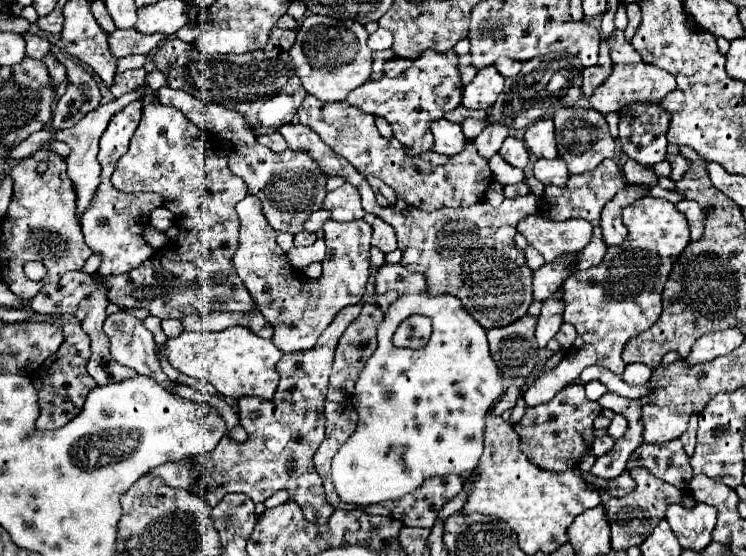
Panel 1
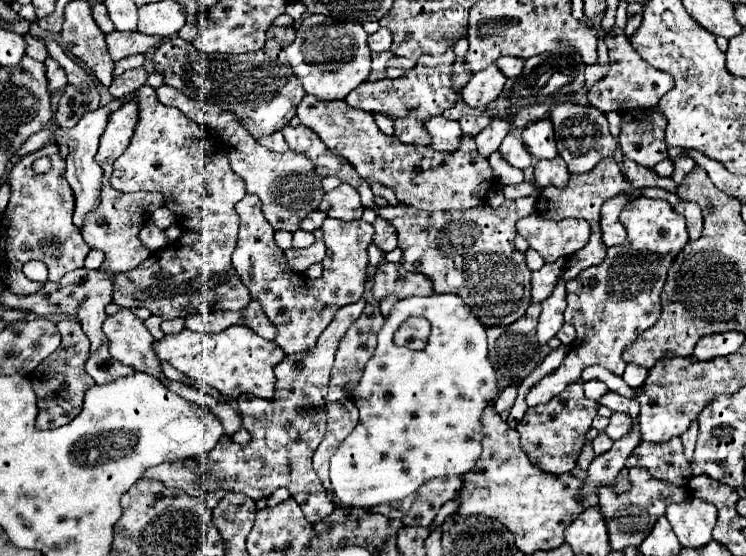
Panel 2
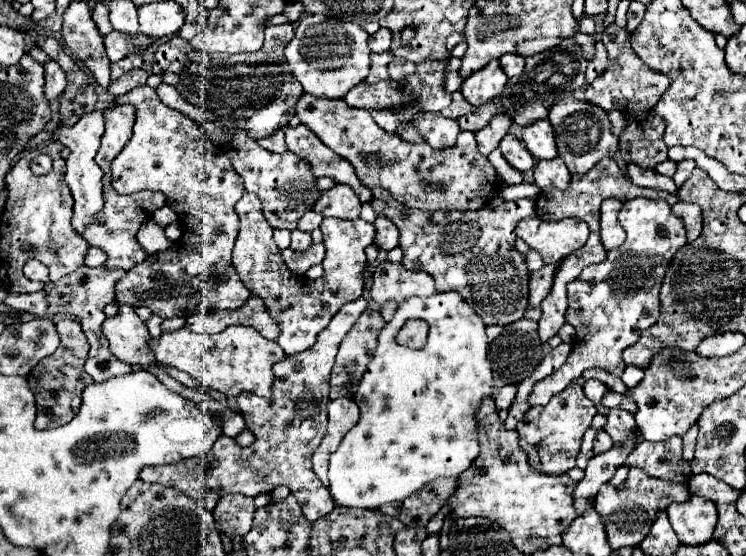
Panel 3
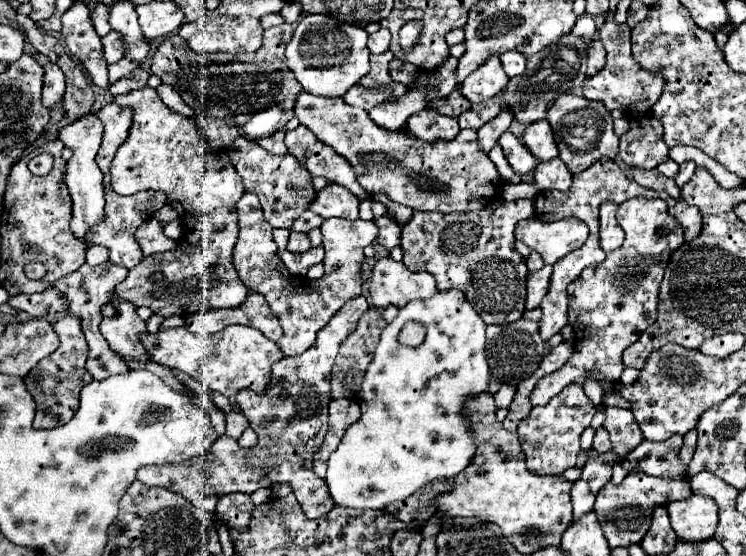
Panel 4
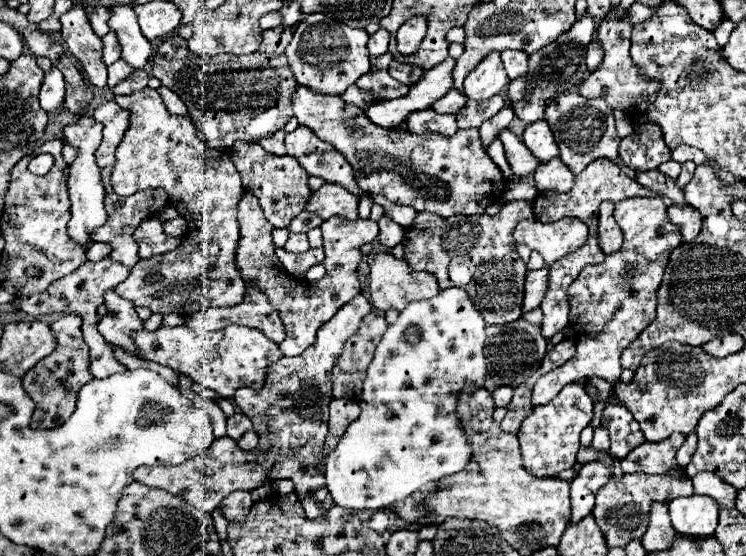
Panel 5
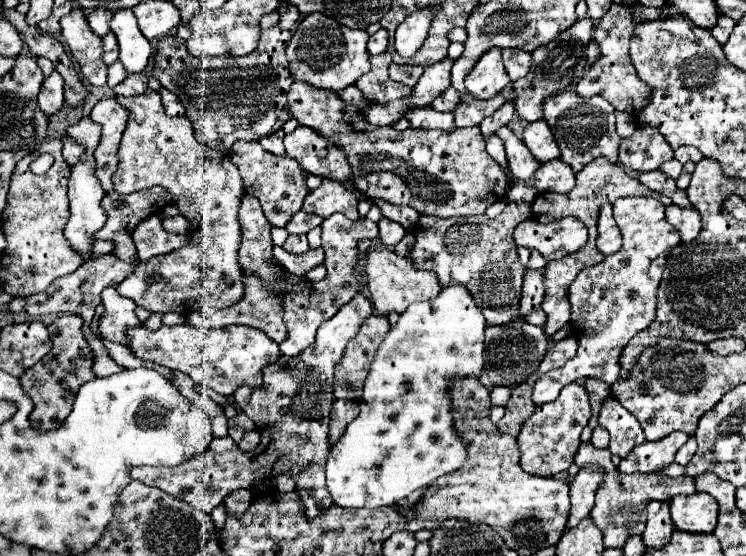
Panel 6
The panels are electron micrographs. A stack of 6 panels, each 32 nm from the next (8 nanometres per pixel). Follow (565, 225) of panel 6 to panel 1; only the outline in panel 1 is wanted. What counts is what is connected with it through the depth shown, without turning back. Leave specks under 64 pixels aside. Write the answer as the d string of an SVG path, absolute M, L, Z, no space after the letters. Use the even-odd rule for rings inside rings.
M538 214L526 216L518 222L518 232L536 248L546 262L554 262L562 254L580 252L592 238L592 226L586 220L544 220Z

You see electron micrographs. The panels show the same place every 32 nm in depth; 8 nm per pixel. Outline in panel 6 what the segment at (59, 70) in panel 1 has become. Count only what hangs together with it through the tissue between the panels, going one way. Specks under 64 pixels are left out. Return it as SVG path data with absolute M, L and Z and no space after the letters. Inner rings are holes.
M52 72L44 82L42 82L42 90L38 96L38 106L44 114L54 116L64 108L64 90L62 90L64 82L58 76L58 72Z

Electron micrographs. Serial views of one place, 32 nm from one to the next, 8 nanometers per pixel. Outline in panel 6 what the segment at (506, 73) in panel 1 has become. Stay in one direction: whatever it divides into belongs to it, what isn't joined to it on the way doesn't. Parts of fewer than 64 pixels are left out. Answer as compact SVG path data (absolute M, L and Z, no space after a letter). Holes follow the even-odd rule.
M506 48L506 50L502 50L502 58L504 58L504 66L506 66L506 72L512 78L512 82L524 78L532 66L532 54L526 50Z

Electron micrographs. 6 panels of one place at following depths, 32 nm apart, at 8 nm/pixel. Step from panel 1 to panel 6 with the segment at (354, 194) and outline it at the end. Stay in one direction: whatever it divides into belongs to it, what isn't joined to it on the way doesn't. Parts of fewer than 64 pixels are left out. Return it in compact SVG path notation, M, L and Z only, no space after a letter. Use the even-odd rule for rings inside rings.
M322 180L320 188L308 192L302 210L308 214L318 214L322 218L332 216L334 212L340 212L350 220L360 218L358 200L352 194L348 194L340 182L334 180Z

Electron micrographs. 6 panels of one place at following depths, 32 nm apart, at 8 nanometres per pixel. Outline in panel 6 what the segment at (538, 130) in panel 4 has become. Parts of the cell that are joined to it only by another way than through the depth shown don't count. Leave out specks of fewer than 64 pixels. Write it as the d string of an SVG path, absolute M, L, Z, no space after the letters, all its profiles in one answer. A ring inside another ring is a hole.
M538 120L538 122L532 122L524 128L524 144L528 146L528 150L532 152L532 156L544 164L548 160L554 160L560 156L558 152L558 144L548 128L548 124L544 120Z

